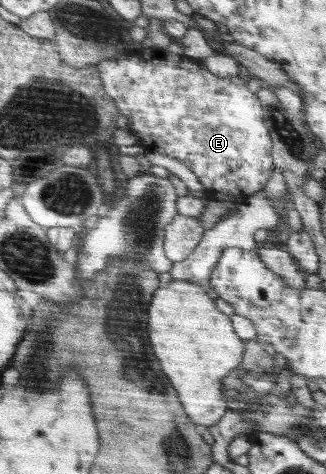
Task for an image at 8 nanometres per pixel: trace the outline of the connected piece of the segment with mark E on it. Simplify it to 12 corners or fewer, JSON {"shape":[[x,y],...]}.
{"shape":[[151,45],[101,61],[145,152],[208,200],[269,181],[271,137],[238,75]]}

